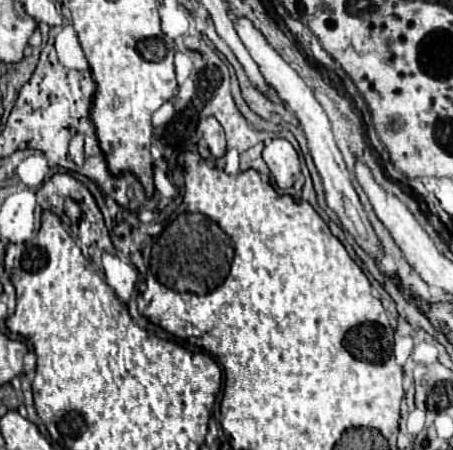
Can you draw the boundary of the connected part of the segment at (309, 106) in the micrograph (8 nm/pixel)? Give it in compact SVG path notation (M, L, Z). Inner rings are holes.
M233 17L235 23L235 31L239 35L239 39L243 41L243 45L247 47L251 59L259 65L259 71L265 79L265 83L277 93L277 97L283 101L283 105L297 117L303 135L307 139L307 147L309 153L313 157L313 163L321 175L323 181L323 189L325 189L325 199L327 205L337 213L337 217L341 219L341 225L353 235L353 239L369 253L373 255L377 261L383 257L383 249L379 245L379 239L375 237L375 231L363 211L363 205L351 185L351 175L345 167L345 161L341 157L341 151L335 145L333 139L333 131L331 131L331 123L327 119L327 113L323 109L323 105L315 99L313 89L301 79L301 75L297 75L297 71L293 71L293 67L289 67L289 63L285 63L285 59L281 59L281 55L277 55L277 51L273 51L273 47L269 47L269 43L265 43L265 37L261 35L261 31L257 31L257 27L253 27L253 21L247 17Z

